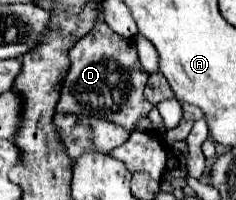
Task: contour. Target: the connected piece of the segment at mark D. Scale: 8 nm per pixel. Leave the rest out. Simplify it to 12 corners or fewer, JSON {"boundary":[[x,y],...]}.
{"boundary":[[104,21],[70,49],[56,113],[128,131],[156,107],[136,41]]}

